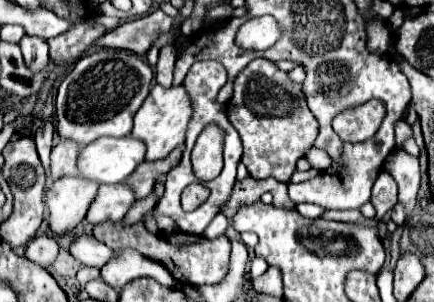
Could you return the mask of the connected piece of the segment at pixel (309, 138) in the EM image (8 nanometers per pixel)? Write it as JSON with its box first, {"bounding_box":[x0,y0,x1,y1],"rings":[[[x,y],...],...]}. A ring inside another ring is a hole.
{"bounding_box":[228,59,318,183],"rings":[[[254,59],[236,77],[234,97],[228,103],[228,117],[240,133],[244,155],[242,163],[254,179],[274,177],[288,183],[296,171],[296,161],[304,157],[316,141],[318,123],[302,93],[302,85],[294,83],[286,71],[280,71],[268,59]]]}

